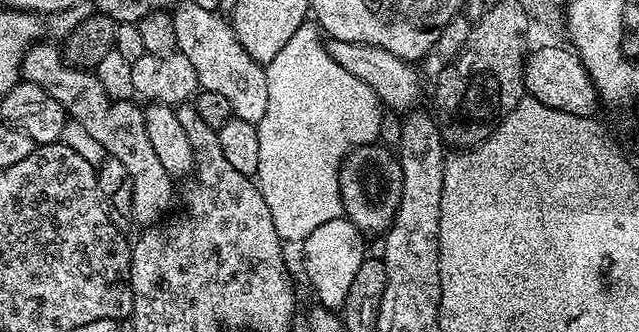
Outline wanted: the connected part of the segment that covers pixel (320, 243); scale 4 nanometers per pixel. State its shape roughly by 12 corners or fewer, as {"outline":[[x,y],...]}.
{"outline":[[341,216],[302,242],[323,308],[338,311],[366,258],[361,230]]}

